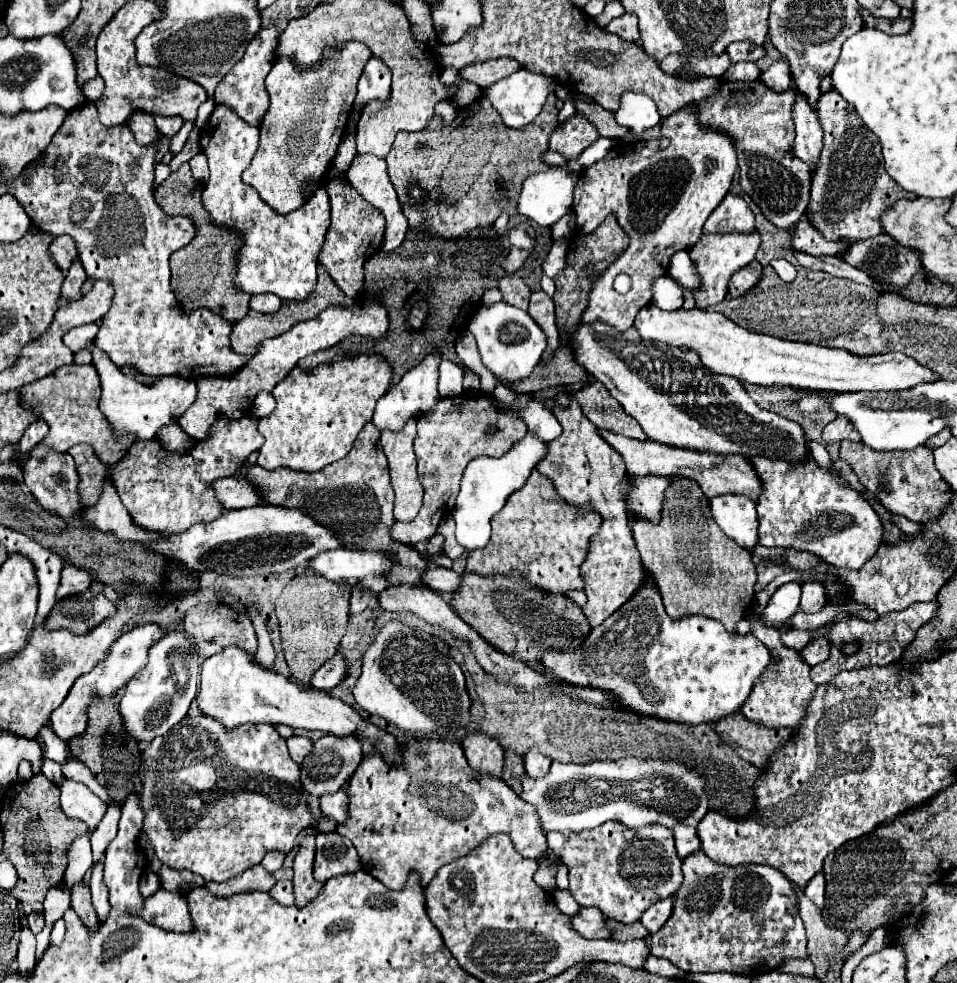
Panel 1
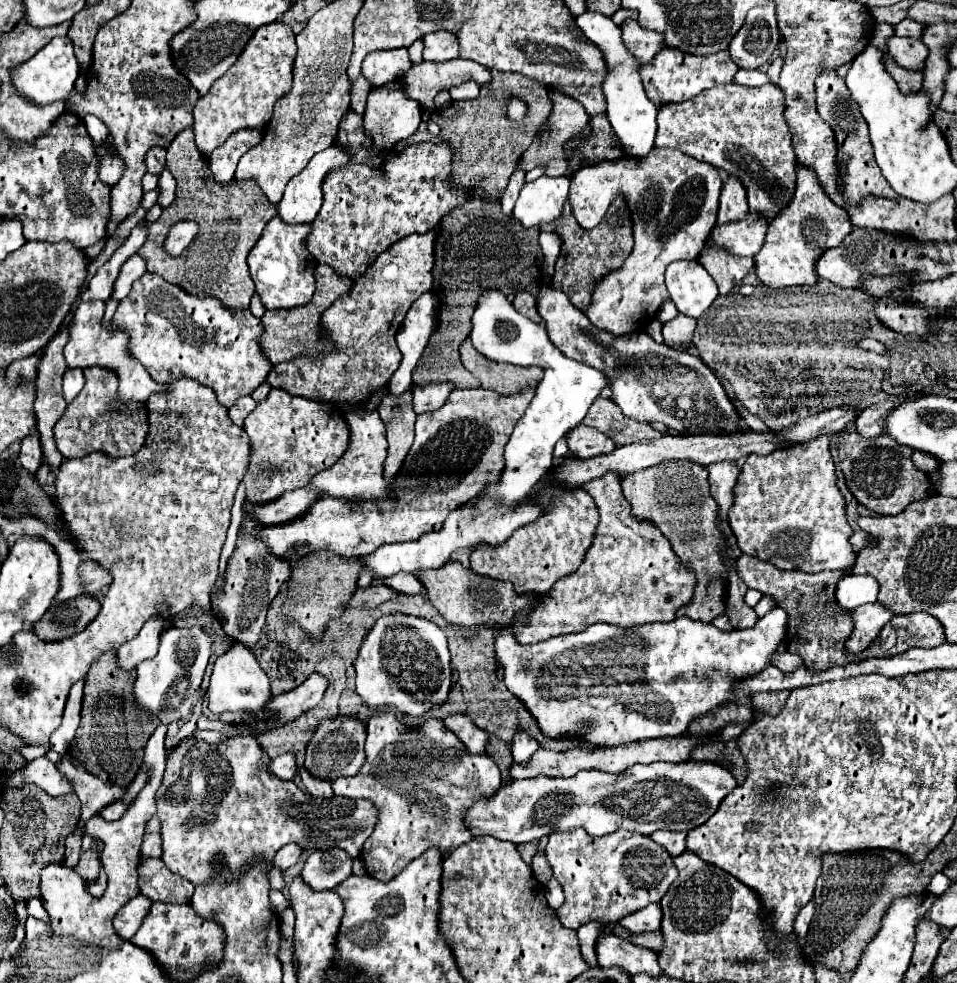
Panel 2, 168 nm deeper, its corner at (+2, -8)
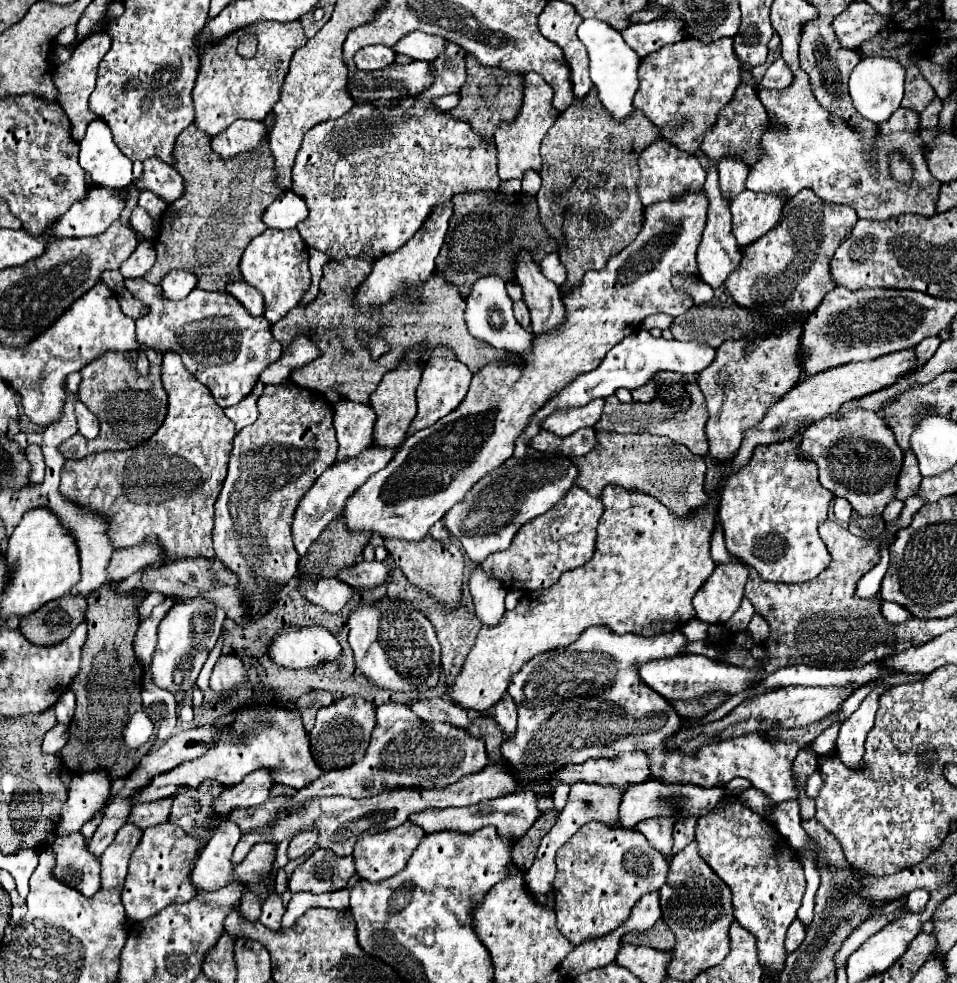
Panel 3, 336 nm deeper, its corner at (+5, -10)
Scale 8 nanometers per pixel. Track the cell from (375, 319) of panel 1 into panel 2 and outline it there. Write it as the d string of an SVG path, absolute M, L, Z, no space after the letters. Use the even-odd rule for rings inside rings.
M439 228L429 230L425 234L411 234L403 240L399 240L399 242L395 242L383 254L379 254L377 262L353 282L351 292L347 296L335 300L333 306L323 312L323 318L321 318L323 330L331 336L337 350L333 354L319 354L315 358L303 356L303 358L291 360L291 362L275 364L273 370L267 376L267 382L271 384L271 388L281 388L281 390L285 390L293 396L311 398L311 400L317 400L317 402L351 402L351 404L357 404L357 402L371 398L383 386L389 386L389 380L391 380L393 372L399 368L399 362L401 362L401 352L399 352L399 346L395 342L395 336L397 336L397 332L399 332L399 328L405 320L405 314L413 306L413 302L421 294L429 292L431 284L433 284L431 268L433 268L433 262L435 262L433 246L435 246L437 236L439 236Z

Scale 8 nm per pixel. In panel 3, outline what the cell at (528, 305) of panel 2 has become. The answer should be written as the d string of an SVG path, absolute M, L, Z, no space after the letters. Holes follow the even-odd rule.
M524 300L514 302L514 316L516 316L516 320L518 320L524 328L530 328L530 312L528 312Z

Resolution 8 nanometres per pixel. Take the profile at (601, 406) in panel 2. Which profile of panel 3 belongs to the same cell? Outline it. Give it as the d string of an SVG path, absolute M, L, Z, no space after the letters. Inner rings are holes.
M696 384L688 386L690 398L692 398L692 408L690 410L682 410L678 414L674 414L666 404L660 402L632 402L632 404L624 404L620 402L616 396L604 398L604 412L600 416L600 420L596 422L596 430L606 430L606 432L618 432L618 434L658 434L658 436L666 436L670 440L674 440L676 444L686 446L690 452L694 454L702 454L706 456L708 452L708 440L706 440L706 420L708 420L708 412L706 412L706 400L704 394L700 392L700 388Z

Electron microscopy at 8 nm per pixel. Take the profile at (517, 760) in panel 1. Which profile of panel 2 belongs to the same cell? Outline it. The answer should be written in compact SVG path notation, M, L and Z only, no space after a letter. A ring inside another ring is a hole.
M489 736L489 742L487 742L485 752L487 752L487 754L495 760L495 764L499 766L503 782L505 782L505 784L507 784L507 782L511 782L511 778L507 778L507 774L509 774L509 766L511 766L511 762L513 762L509 744L507 744L507 742L503 742L503 740L499 740L497 736Z

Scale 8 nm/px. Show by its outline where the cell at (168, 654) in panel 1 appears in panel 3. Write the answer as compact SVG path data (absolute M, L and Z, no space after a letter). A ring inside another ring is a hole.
M184 600L176 602L168 616L160 622L158 628L158 644L152 654L150 664L146 666L146 672L150 674L152 682L158 688L164 688L172 692L178 700L188 696L194 690L196 678L214 648L216 640L222 634L222 622L226 618L226 612L218 606L214 606L208 600Z

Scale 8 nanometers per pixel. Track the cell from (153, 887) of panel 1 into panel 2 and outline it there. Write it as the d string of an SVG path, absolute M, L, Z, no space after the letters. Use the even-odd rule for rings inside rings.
M141 894L135 896L131 902L127 902L127 906L123 906L113 920L117 934L131 940L135 936L135 932L139 930L143 916L147 914L149 908L151 908L151 902L147 898L143 898Z

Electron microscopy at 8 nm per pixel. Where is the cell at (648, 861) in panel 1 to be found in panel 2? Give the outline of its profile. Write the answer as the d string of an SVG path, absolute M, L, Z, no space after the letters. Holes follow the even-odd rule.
M585 830L553 832L545 854L553 868L553 878L559 880L565 892L565 902L557 910L557 918L571 930L577 930L591 920L615 924L623 916L637 912L651 902L659 902L677 878L673 858L663 846L649 836L631 834L627 830L617 830L603 838L591 838Z

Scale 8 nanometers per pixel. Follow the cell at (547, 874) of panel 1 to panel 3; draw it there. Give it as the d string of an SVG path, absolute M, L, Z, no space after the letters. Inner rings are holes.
M560 785L553 790L554 809L559 813L563 810L568 800L570 786Z

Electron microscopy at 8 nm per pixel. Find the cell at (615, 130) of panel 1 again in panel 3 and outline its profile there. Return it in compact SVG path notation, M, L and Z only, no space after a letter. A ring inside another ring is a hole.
M526 74L526 94L524 94L524 104L520 110L518 120L514 120L512 124L500 124L500 128L496 130L494 142L496 142L496 150L498 150L498 176L502 180L510 180L510 178L524 178L524 174L528 170L542 170L542 158L540 158L540 144L546 136L546 132L552 128L552 124L558 120L560 112L552 106L552 98L554 92L548 86L548 82L540 76L540 74Z

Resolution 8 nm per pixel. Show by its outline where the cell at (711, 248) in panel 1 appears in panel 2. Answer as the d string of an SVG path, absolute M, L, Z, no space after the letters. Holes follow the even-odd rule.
M749 212L747 218L739 222L727 222L723 226L715 226L709 236L709 242L713 246L727 248L737 256L755 256L765 242L767 226L769 218L765 218L763 214Z

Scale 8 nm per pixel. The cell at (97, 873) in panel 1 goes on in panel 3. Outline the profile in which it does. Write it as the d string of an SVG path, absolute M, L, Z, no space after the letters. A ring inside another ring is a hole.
M80 834L56 838L52 844L56 852L56 878L80 890L84 896L94 896L100 890L100 862L86 850Z

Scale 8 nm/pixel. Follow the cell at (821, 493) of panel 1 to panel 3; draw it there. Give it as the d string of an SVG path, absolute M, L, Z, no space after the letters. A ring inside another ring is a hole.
M800 434L768 446L758 446L748 464L734 472L720 494L720 520L724 528L724 540L728 552L748 562L764 580L800 584L816 578L824 572L832 560L826 544L818 534L818 524L828 520L828 506L834 494L828 492L818 480L818 464L804 458L800 450Z

